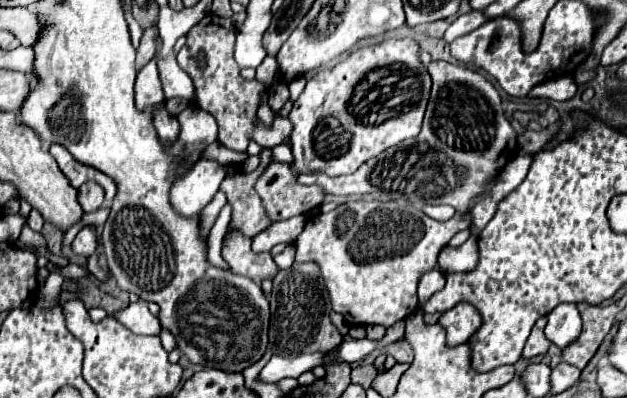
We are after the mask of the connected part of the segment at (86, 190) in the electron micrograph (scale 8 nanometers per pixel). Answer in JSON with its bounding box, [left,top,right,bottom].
[77,181,103,213]

